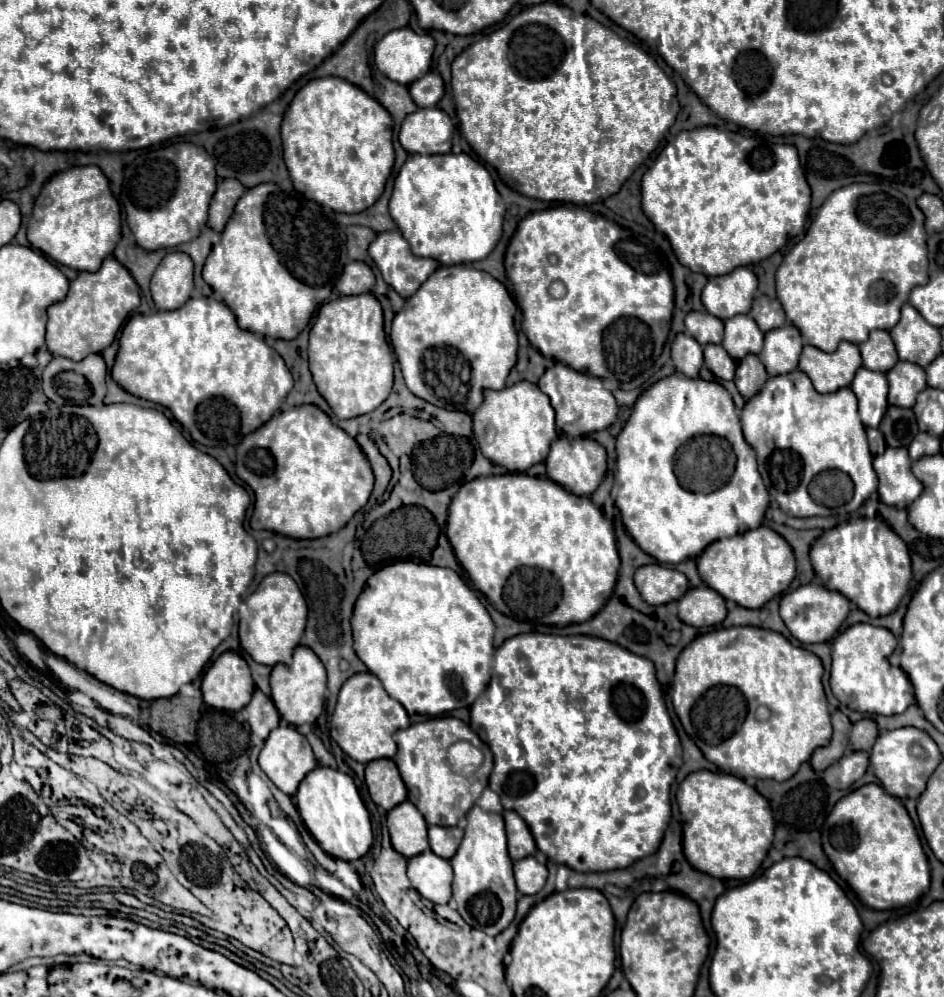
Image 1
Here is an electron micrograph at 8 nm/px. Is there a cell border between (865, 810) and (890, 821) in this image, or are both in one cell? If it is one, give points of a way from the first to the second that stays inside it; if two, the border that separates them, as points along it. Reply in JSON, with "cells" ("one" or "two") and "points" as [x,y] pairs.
{"cells":"one","points":[[877,813]]}

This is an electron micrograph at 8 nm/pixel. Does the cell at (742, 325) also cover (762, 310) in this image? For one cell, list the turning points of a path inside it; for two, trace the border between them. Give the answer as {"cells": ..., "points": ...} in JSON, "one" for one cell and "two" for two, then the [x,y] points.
{"cells":"two","points":[[749,313],[751,315],[751,318],[755,320],[755,322],[759,325],[760,331],[764,333]]}

